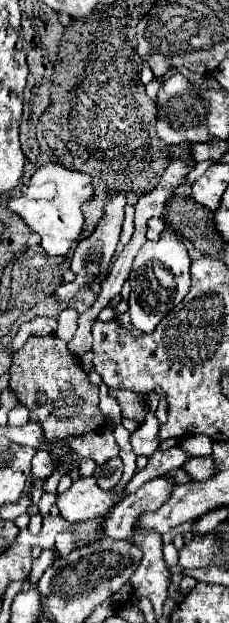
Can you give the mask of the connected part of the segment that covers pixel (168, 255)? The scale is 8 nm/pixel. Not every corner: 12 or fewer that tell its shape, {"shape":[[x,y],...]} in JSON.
{"shape":[[172,231],[146,241],[128,281],[132,325],[150,333],[186,297],[190,257]]}

